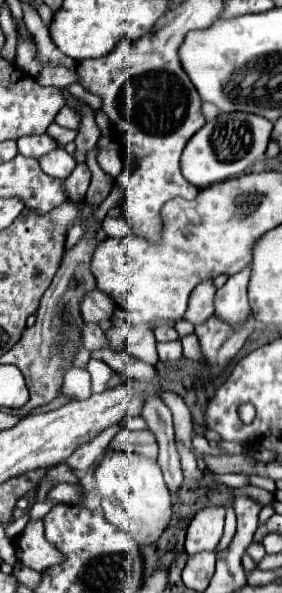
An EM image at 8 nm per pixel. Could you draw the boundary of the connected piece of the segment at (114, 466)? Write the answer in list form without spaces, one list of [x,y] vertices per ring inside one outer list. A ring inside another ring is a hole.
[[[109,452],[99,462],[95,480],[103,514],[113,526],[125,530],[137,544],[155,544],[163,536],[171,520],[171,498],[155,460],[137,454]]]

